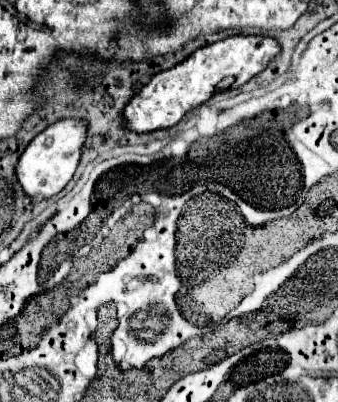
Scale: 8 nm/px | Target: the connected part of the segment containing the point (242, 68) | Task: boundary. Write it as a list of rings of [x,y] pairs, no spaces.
[[[237,34],[215,44],[207,44],[195,50],[187,60],[183,60],[175,68],[155,74],[151,82],[143,86],[143,90],[139,90],[125,108],[125,126],[133,132],[153,132],[159,128],[171,128],[185,116],[185,112],[209,100],[217,92],[217,84],[223,78],[235,76],[235,86],[239,88],[247,80],[263,72],[269,66],[269,62],[279,54],[279,50],[281,46],[275,38],[261,34]]]

